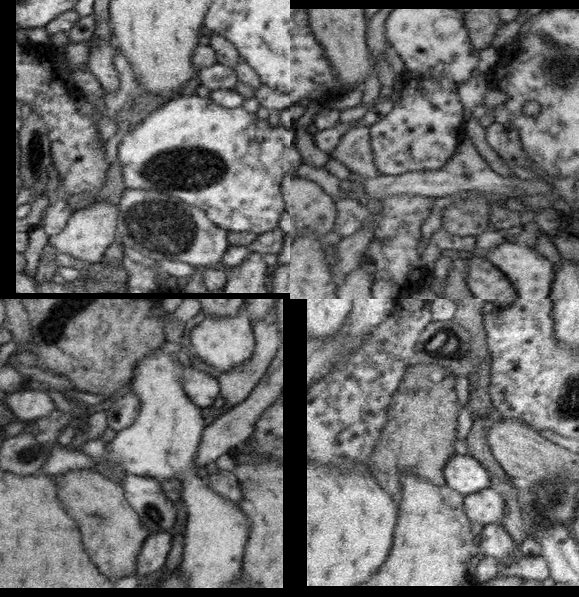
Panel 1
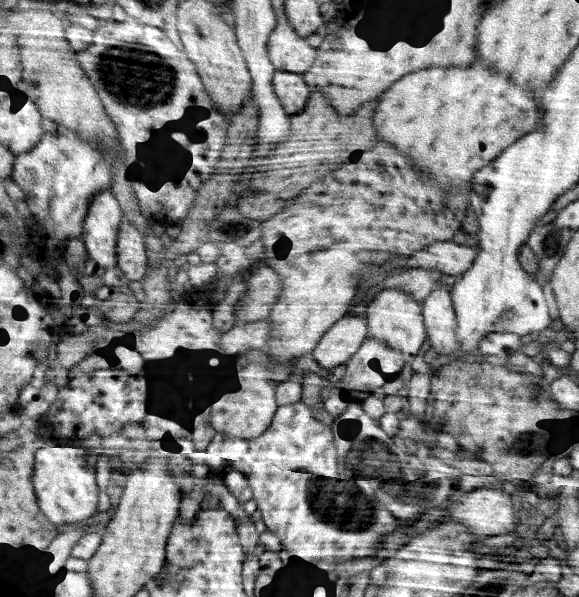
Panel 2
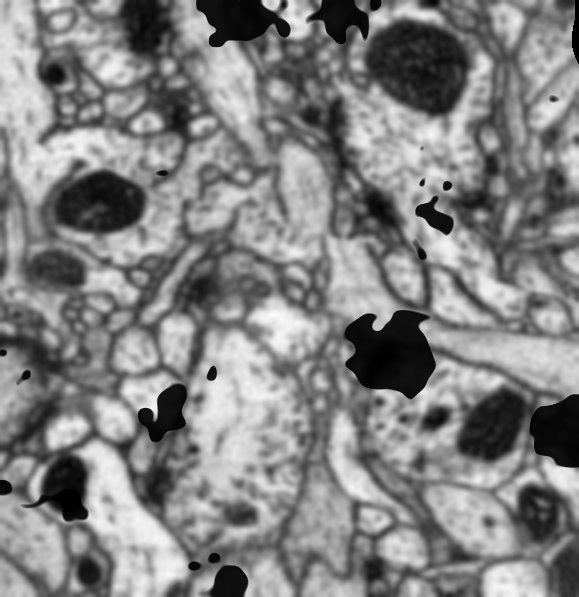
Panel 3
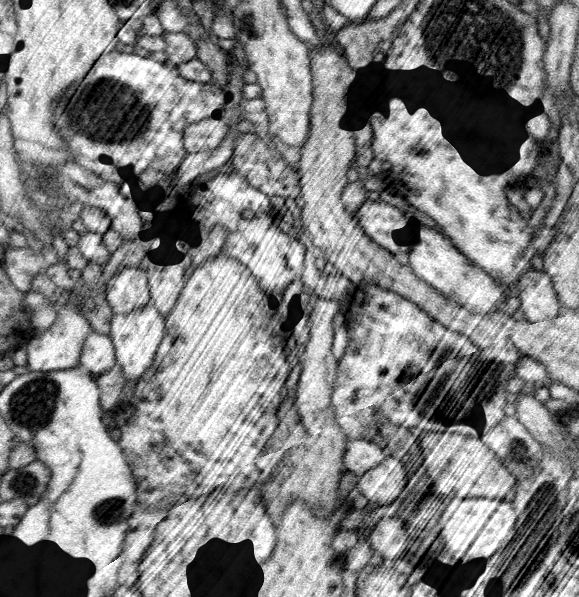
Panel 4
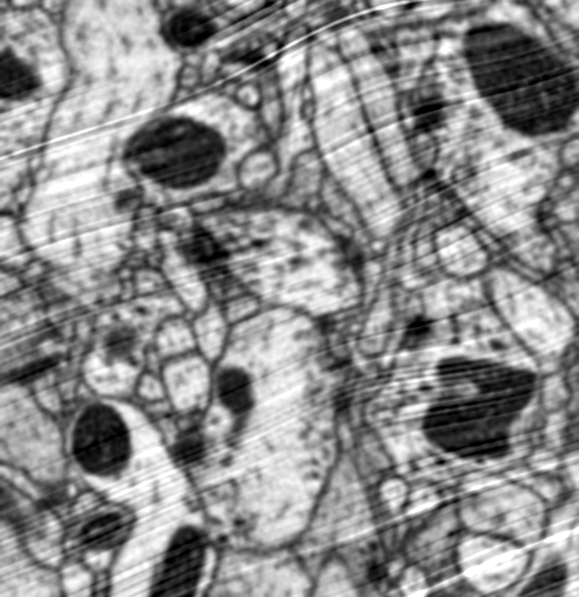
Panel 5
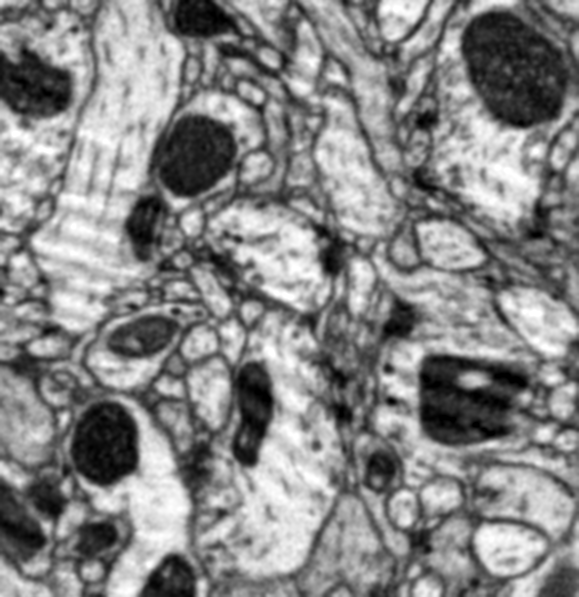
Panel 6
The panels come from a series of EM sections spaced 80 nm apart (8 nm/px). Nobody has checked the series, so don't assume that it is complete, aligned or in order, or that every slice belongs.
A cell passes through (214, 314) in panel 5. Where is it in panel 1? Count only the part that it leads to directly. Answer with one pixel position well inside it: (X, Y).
(284, 286)

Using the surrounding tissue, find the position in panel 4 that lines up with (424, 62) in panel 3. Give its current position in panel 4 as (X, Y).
(481, 34)

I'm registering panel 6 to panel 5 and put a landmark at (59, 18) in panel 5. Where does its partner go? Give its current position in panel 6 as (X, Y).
(83, 19)

